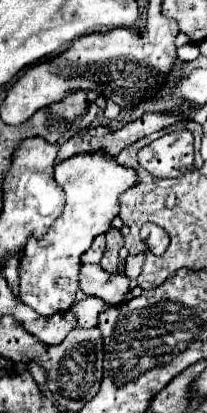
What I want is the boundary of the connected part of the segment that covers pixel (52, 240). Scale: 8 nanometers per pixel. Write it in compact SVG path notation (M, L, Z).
M103 150L77 154L69 160L63 160L61 164L83 164L83 168L101 168L101 172L55 172L55 180L67 194L63 214L51 224L43 240L29 238L21 256L19 296L27 306L47 318L73 306L79 288L77 278L81 268L81 254L91 246L95 236L105 234L111 228L111 220L119 214L119 196L139 182L133 168L121 166Z

